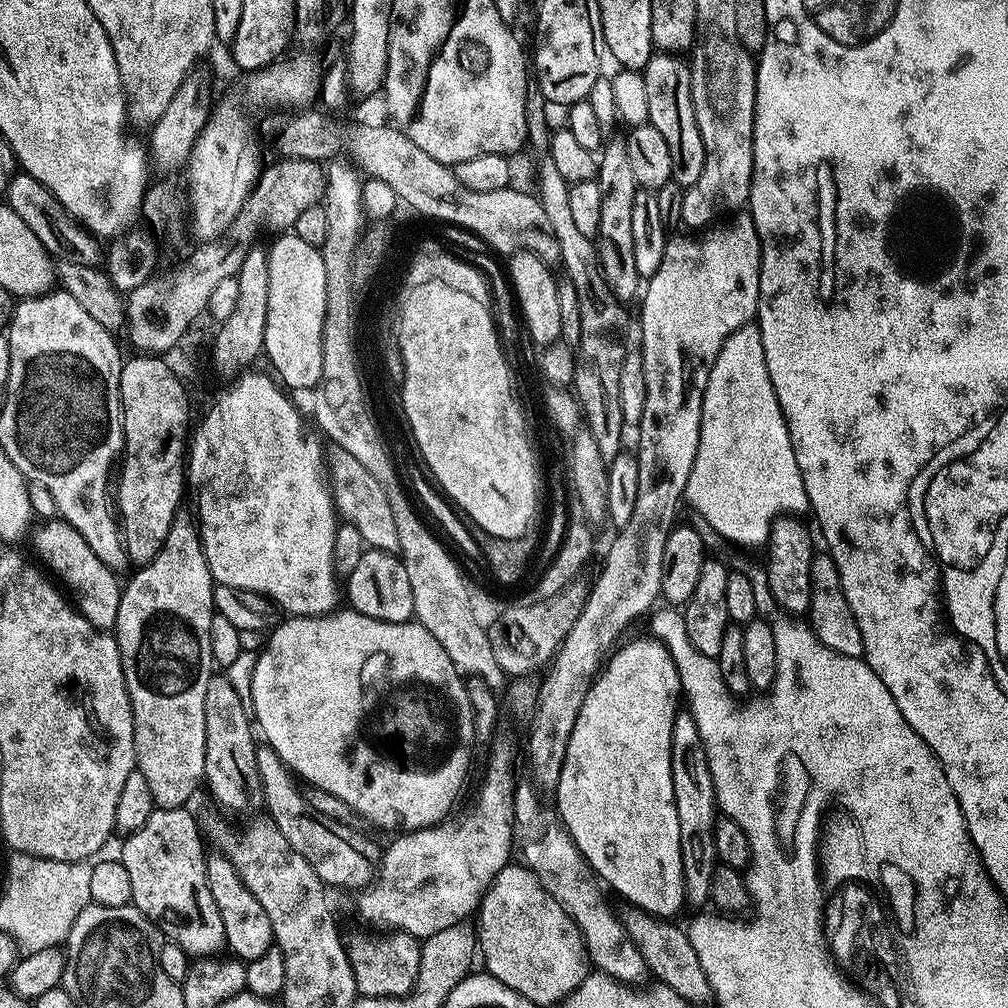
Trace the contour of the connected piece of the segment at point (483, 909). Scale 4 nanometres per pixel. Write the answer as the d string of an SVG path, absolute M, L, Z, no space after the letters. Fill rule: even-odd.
M510 862L492 879L478 909L478 952L489 976L538 1006L559 1005L590 974L584 935L532 869Z

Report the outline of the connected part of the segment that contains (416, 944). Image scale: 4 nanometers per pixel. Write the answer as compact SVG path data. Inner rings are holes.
M384 930L381 936L347 937L348 961L354 970L356 991L360 996L405 996L418 978L421 941L395 930Z

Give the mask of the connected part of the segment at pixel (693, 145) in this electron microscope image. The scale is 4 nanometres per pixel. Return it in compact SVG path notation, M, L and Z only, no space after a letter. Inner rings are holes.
M656 54L643 70L648 95L648 123L666 138L672 158L672 180L681 186L698 182L706 162L706 150L698 128L692 101L692 70L687 63L670 54Z

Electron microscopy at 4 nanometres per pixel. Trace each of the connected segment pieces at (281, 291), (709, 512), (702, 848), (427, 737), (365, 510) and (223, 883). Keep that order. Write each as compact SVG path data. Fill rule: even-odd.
M280 234L275 237L268 253L270 276L270 298L266 310L263 355L272 363L271 371L285 389L315 389L322 378L322 342L324 341L324 319L326 318L326 266L322 266L319 248L302 242L295 234Z
M759 323L743 324L726 338L702 398L702 422L698 454L690 482L686 482L683 499L717 532L736 544L767 545L772 522L781 514L799 512L809 505L808 495L798 470L794 446L782 406L776 397L770 370L766 368L766 350L763 346Z
M687 710L676 713L676 725L672 735L672 777L684 867L683 903L688 908L696 908L692 910L700 910L703 909L700 908L703 904L709 903L710 878L716 860L712 827L716 824L718 805L710 766L706 762L706 750L702 746L702 738L698 734L698 726L692 713Z
M333 610L327 612L325 616L294 616L285 619L283 622L277 623L275 627L271 629L270 635L267 637L266 643L259 649L258 655L260 657L256 660L256 665L252 668L252 700L250 696L250 708L254 713L255 723L264 731L267 747L270 747L276 751L276 757L284 763L284 767L292 774L301 776L305 780L305 785L313 788L320 788L326 794L334 794L334 798L342 798L342 802L346 802L346 806L352 808L353 813L357 817L361 816L364 820L369 820L372 824L377 824L380 828L400 828L396 830L403 830L404 832L416 832L420 828L431 828L433 824L441 823L445 819L444 816L452 807L456 804L456 799L460 796L460 791L464 788L464 783L468 780L468 771L472 768L472 743L478 740L478 733L476 725L473 723L473 713L470 698L467 696L467 686L465 684L465 677L462 672L456 668L454 662L450 660L450 656L442 648L442 645L434 635L430 634L429 630L423 628L420 623L417 622L382 622L378 618L370 618L366 614L361 612L354 612L351 610Z
M336 448L328 456L326 464L326 487L332 493L332 502L343 523L354 526L358 534L362 534L365 545L378 552L395 553L399 546L397 530L394 527L394 514L390 511L390 502L386 502L386 494L382 494L382 486L378 486L378 478L354 458L354 454L346 454L346 450Z
M222 854L215 855L207 857L206 882L210 886L210 894L214 894L218 914L222 914L222 926L226 930L224 942L227 951L244 962L262 958L262 954L266 954L274 946L270 918L266 918L266 910L262 910L258 898L254 898L254 894L246 890L242 878L234 870L232 863Z

